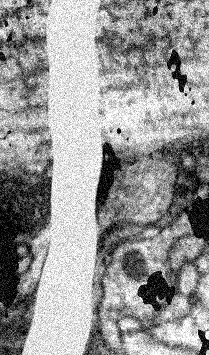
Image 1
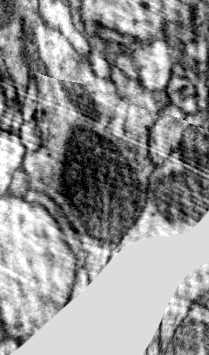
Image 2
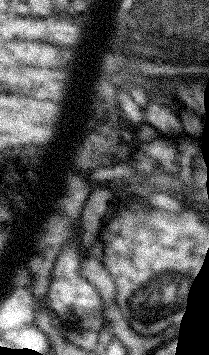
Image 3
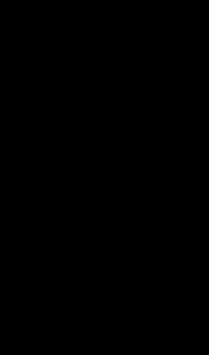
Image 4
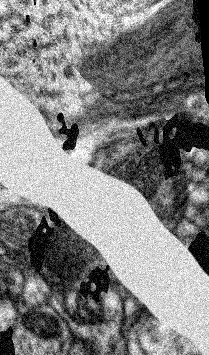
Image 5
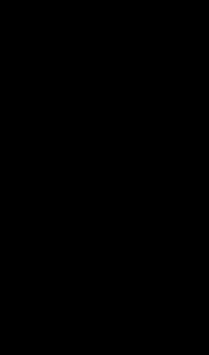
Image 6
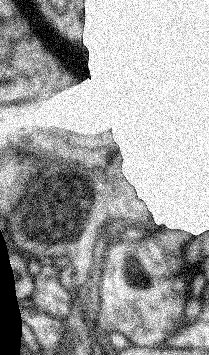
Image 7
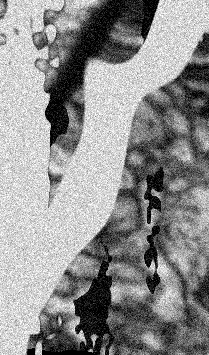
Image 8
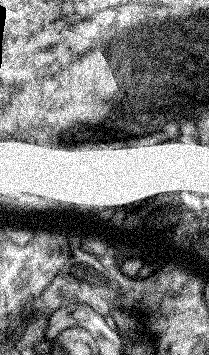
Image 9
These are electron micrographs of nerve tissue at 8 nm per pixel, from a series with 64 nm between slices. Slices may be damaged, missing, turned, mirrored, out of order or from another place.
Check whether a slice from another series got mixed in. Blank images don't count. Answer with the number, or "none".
2

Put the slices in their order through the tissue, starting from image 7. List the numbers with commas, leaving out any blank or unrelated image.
7, 1, 8, 3, 5, 9

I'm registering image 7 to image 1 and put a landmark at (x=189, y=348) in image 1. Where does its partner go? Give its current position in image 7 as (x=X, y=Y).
(x=198, y=353)

